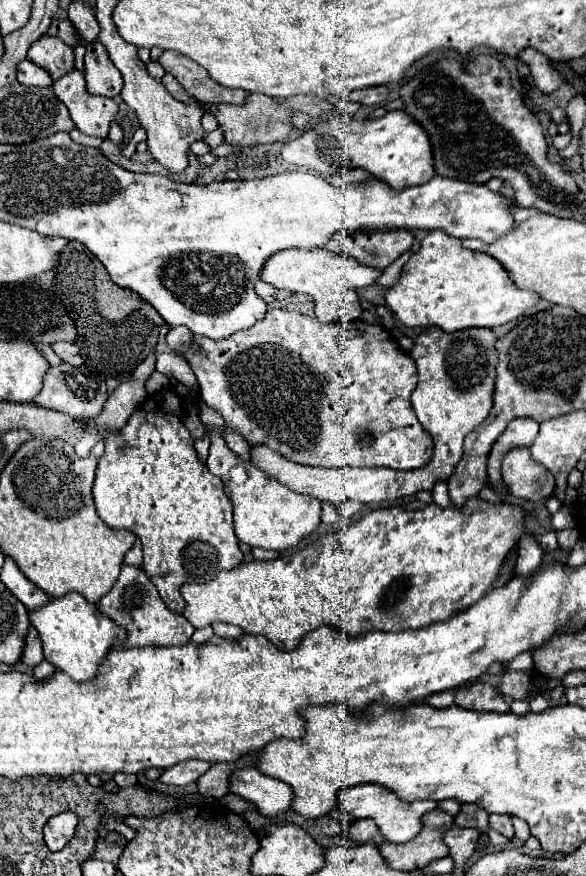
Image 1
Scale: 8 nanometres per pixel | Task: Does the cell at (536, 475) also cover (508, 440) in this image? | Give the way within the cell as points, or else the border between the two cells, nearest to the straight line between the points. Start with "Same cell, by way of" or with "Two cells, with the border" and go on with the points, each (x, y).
Two cells, with the border (505, 485), (503, 477), (501, 476), (501, 466), (504, 457), (512, 449), (518, 447), (529, 448)

